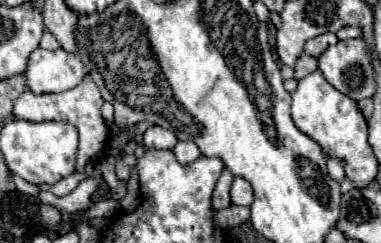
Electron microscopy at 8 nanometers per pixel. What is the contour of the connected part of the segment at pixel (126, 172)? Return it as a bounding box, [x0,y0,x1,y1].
[116,156,136,180]

